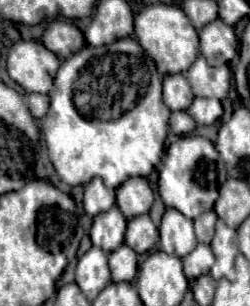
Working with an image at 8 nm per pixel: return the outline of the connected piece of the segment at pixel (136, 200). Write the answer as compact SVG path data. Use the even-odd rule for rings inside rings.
M129 178L117 188L117 206L129 220L149 212L153 204L153 190L145 178Z

